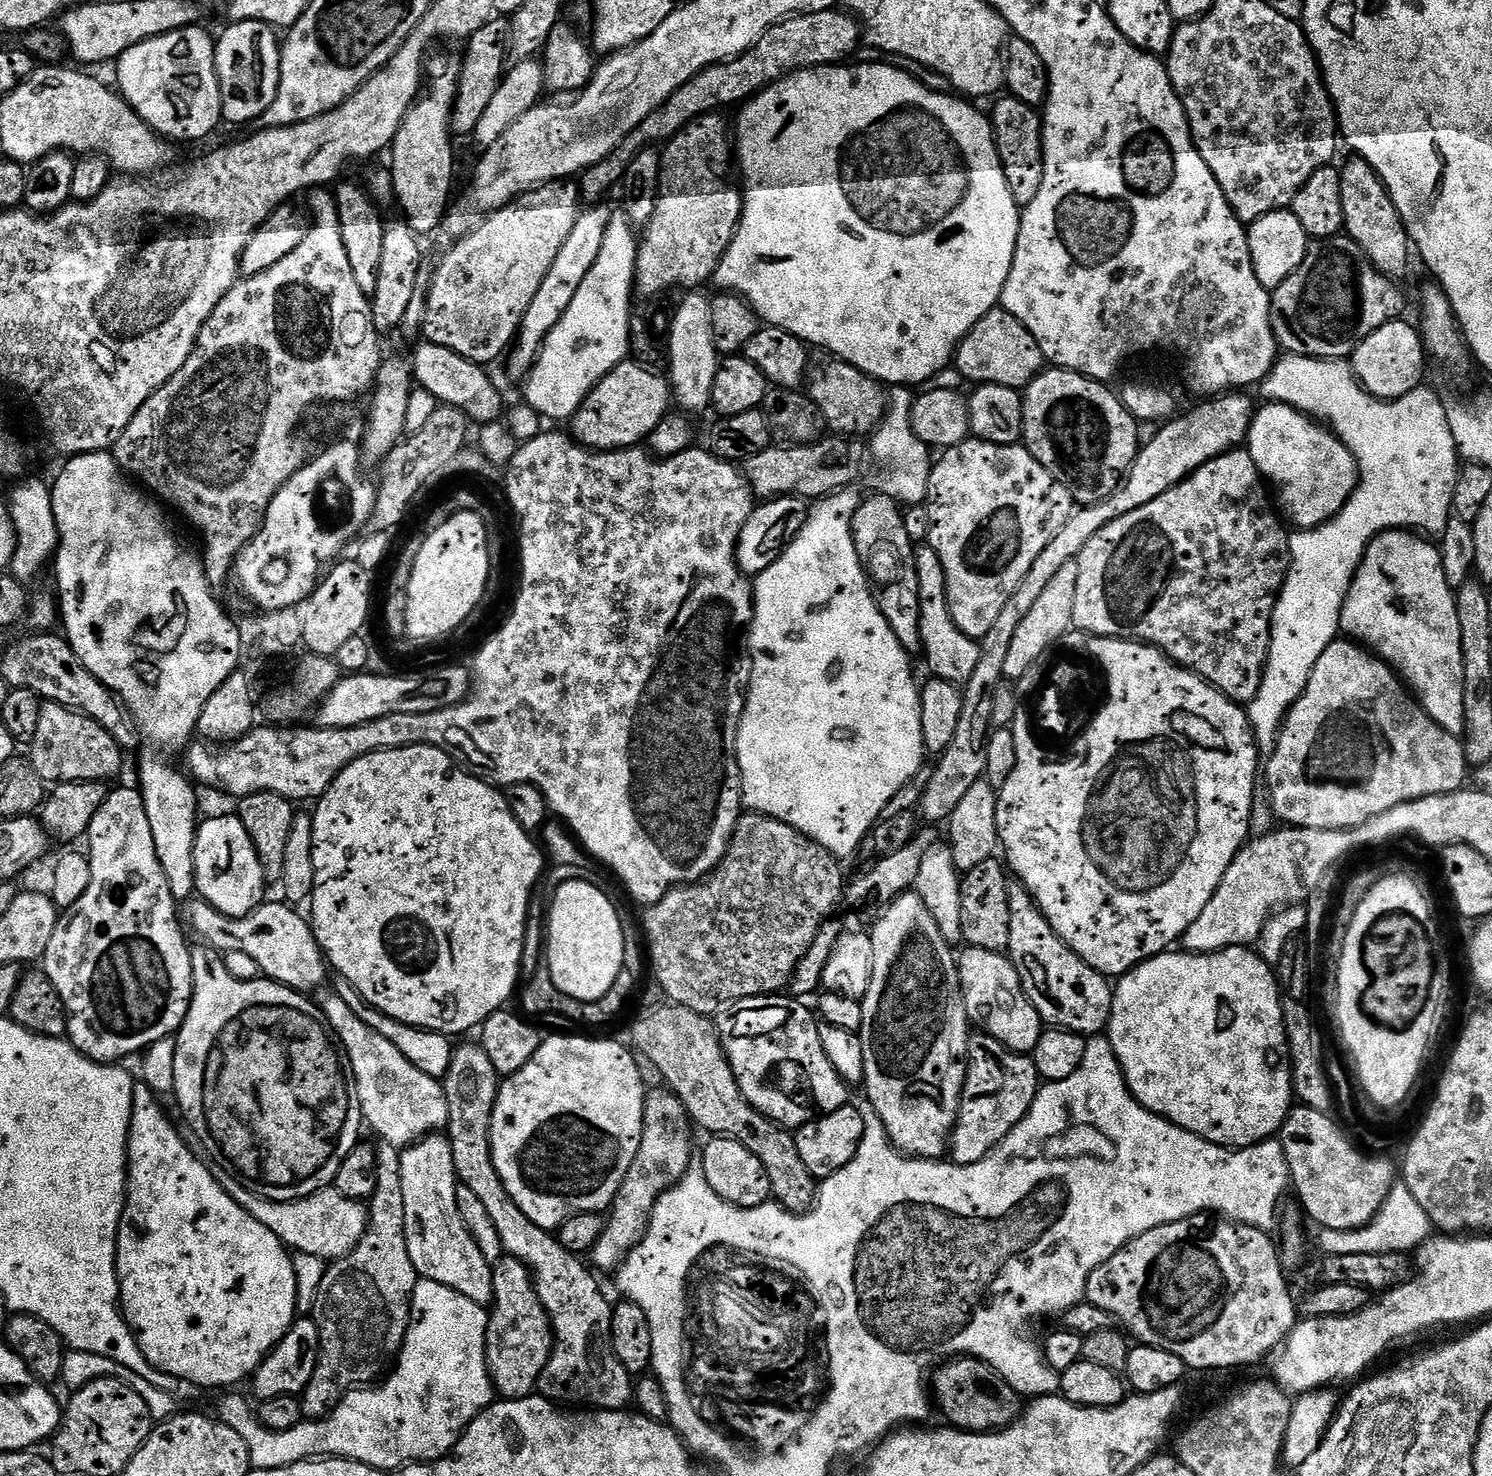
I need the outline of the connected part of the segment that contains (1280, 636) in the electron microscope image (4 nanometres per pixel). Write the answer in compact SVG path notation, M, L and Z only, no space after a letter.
M1284 354L1277 359L1268 377L1259 385L1258 391L1265 396L1265 401L1289 404L1327 426L1348 447L1350 454L1354 454L1356 465L1360 468L1360 481L1356 484L1354 494L1350 494L1346 506L1342 506L1335 518L1317 528L1293 531L1288 537L1288 576L1284 579L1284 586L1272 610L1272 641L1268 651L1268 665L1264 668L1258 694L1246 708L1252 733L1256 736L1256 747L1261 753L1271 754L1276 748L1276 739L1280 736L1284 717L1288 715L1296 699L1304 695L1306 682L1318 658L1322 658L1326 646L1337 639L1344 599L1368 543L1381 532L1393 530L1419 530L1424 534L1443 532L1453 515L1452 491L1462 461L1460 453L1456 451L1454 434L1450 434L1450 422L1446 422L1444 401L1439 395L1436 397L1427 386L1415 388L1410 394L1397 400L1380 400L1365 392L1356 379L1351 363Z

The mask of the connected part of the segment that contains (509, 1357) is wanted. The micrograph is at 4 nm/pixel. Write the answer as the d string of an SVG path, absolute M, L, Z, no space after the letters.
M510 1255L495 1261L492 1269L492 1303L486 1330L486 1362L493 1389L506 1400L521 1400L533 1395L540 1383L542 1370L546 1370L546 1362L550 1362L553 1339L552 1319L538 1298L528 1267Z

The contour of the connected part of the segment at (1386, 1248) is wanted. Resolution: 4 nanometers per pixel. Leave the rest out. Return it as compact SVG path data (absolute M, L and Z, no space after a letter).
M1403 1182L1393 1184L1388 1197L1378 1210L1378 1214L1366 1226L1354 1230L1323 1229L1319 1234L1323 1255L1334 1254L1390 1254L1415 1250L1425 1244L1433 1235L1434 1229L1426 1210L1418 1203L1418 1198L1410 1194Z

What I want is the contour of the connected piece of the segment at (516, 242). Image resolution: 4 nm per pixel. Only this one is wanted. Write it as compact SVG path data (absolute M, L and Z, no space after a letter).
M553 182L542 184L539 188L534 188L532 191L524 193L523 196L516 197L505 208L500 208L496 212L490 212L487 216L483 217L469 231L467 236L459 237L453 243L456 245L441 258L440 265L437 266L436 273L432 276L432 289L429 287L426 292L428 305L426 306L424 323L422 325L423 339L430 344L446 346L446 350L454 350L454 354L462 354L462 358L466 358L470 362L481 366L489 366L488 364L494 363L500 355L501 359L511 349L516 333L520 331L522 318L526 314L526 310L530 310L530 302L534 302L534 294L538 294L538 286L542 286L542 278L546 278L546 274L550 274L550 266L554 266L554 258L558 258L558 250L562 250L562 242L566 242L566 234L570 234L570 230L574 230L574 222L580 216L581 211L582 201L577 185L572 182Z

